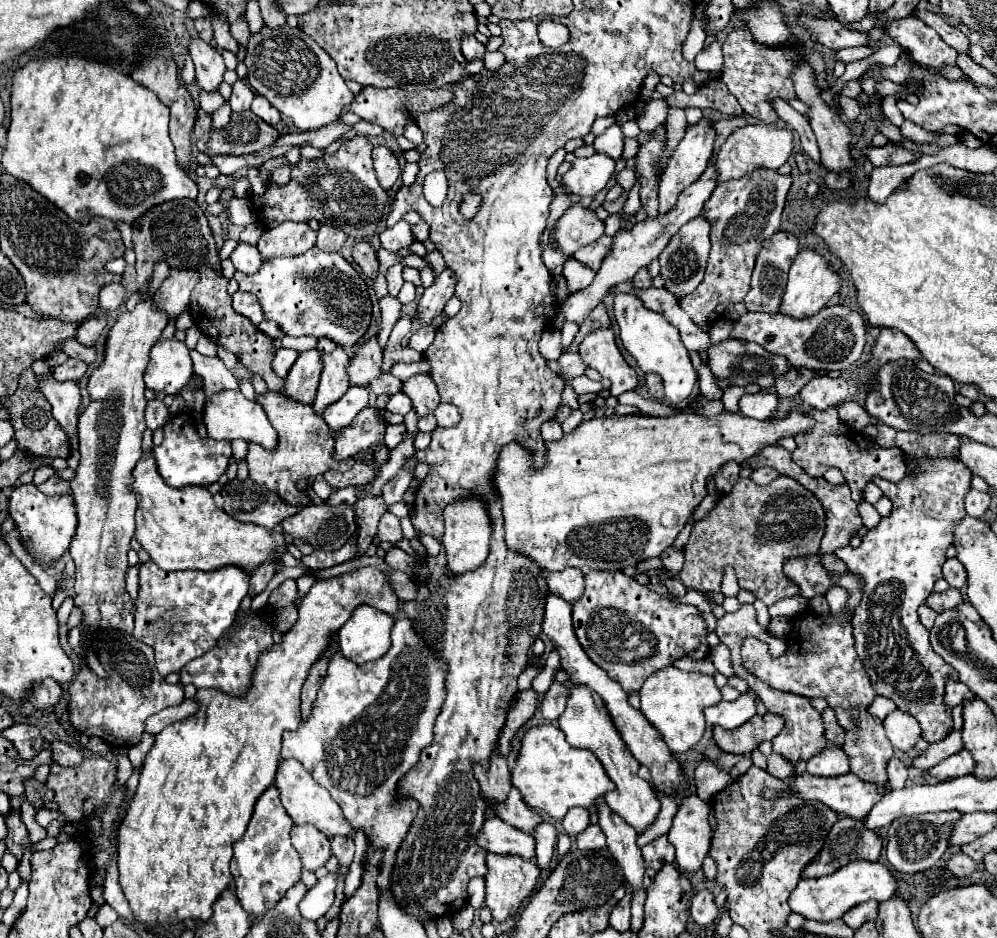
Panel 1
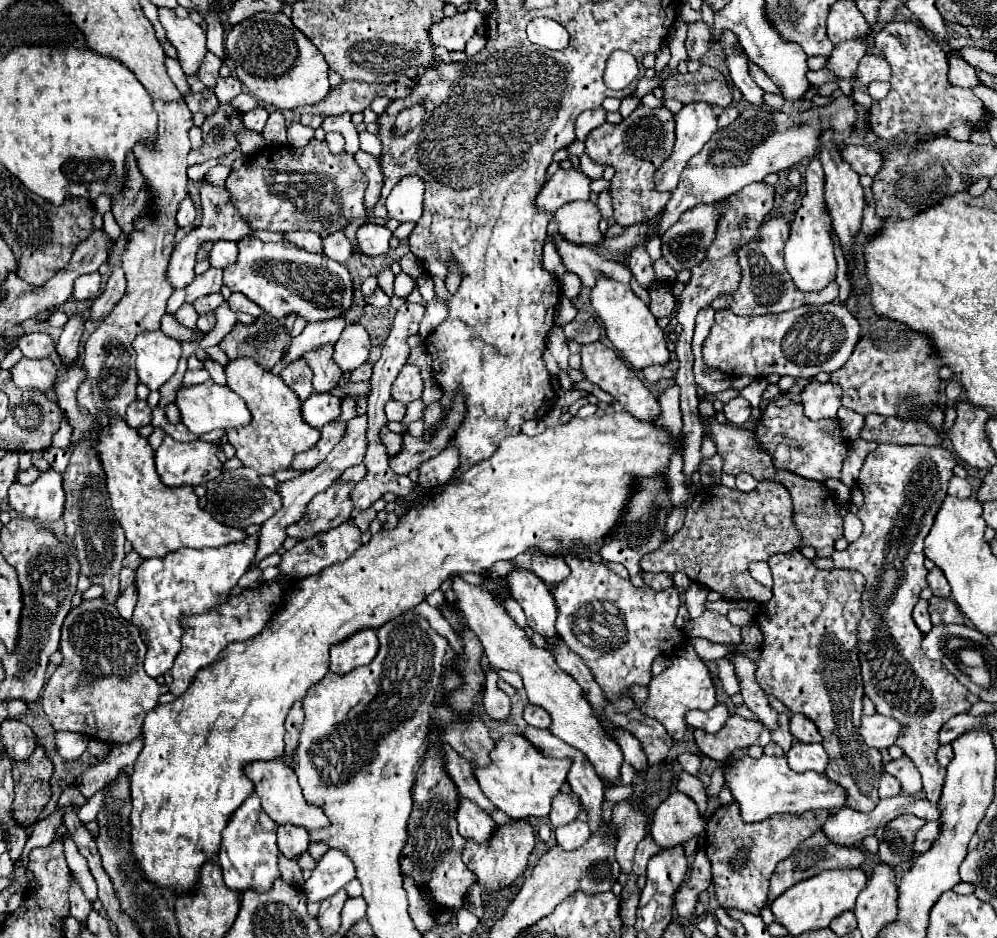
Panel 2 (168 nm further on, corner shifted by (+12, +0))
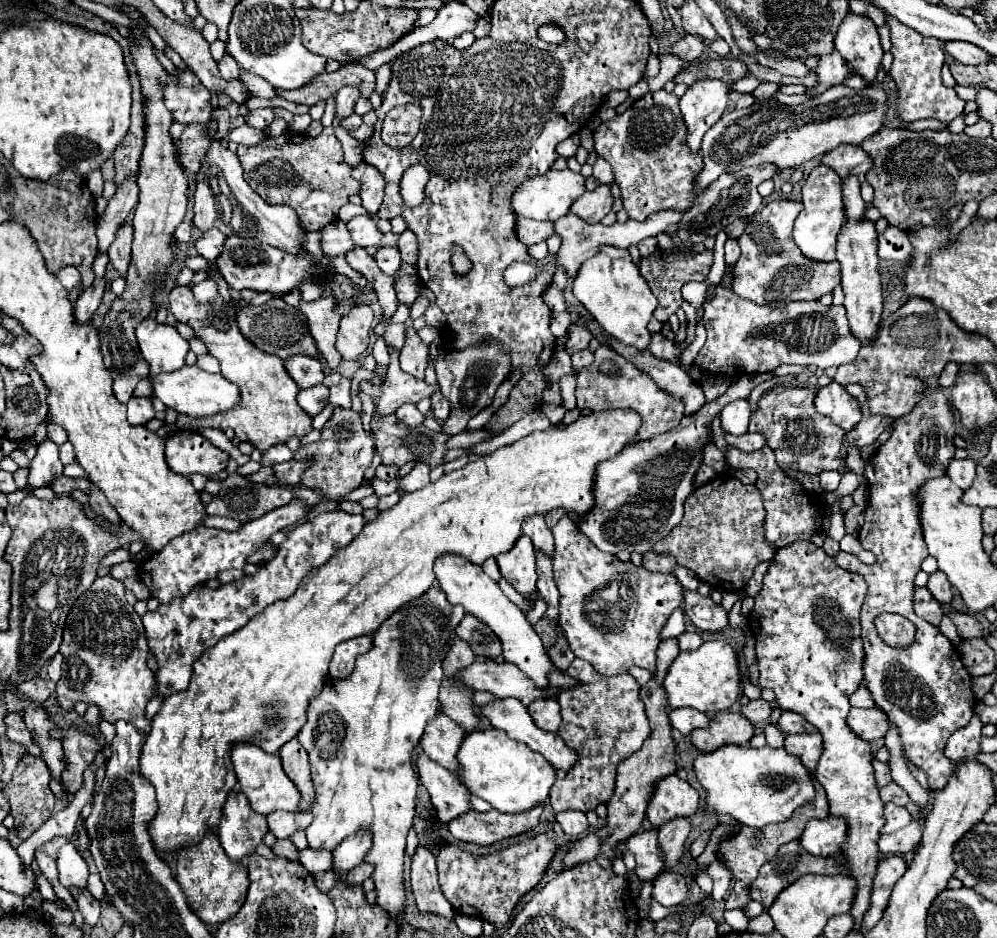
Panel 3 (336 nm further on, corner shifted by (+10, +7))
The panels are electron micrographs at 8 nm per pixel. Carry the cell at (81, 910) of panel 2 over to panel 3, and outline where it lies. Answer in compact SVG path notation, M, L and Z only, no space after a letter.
M66 843L64 847L60 847L56 863L58 863L58 881L66 889L70 889L70 885L78 885L78 889L88 887L90 871L74 843Z

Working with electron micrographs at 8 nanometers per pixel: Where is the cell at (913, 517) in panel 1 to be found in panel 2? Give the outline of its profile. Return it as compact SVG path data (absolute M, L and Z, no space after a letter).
M888 444L878 446L874 452L870 452L864 460L864 466L860 468L860 476L856 480L858 488L864 494L864 506L858 512L858 518L864 524L862 536L852 542L844 552L834 552L834 566L844 570L862 570L866 578L866 590L862 596L862 620L860 620L860 664L862 664L862 678L864 678L864 694L874 702L876 712L882 716L890 716L902 724L900 736L894 742L918 768L924 782L924 794L926 800L936 804L942 794L942 784L946 770L936 762L936 750L938 750L938 732L944 726L944 722L956 714L964 714L970 710L970 702L966 700L968 690L956 680L952 672L946 670L942 662L930 660L922 648L920 642L924 634L918 630L918 626L912 620L912 608L920 600L920 590L928 586L924 568L924 538L930 532L934 524L934 516L940 508L940 504L946 498L948 480L952 478L952 470L958 464L958 458L954 452L942 448L942 446L924 446L924 444Z

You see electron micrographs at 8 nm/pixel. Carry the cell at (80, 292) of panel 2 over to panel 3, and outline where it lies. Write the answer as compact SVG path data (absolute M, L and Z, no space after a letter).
M72 265L70 267L64 267L64 269L60 269L60 273L58 273L58 279L60 279L60 283L68 289L68 293L80 283L80 271L78 269L74 269Z

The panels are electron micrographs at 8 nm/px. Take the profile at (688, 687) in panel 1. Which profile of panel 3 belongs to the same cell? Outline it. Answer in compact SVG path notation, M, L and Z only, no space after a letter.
M724 641L702 643L700 649L680 651L678 657L668 667L664 677L664 691L668 695L670 709L694 707L698 711L726 711L740 695L740 673L734 649Z

